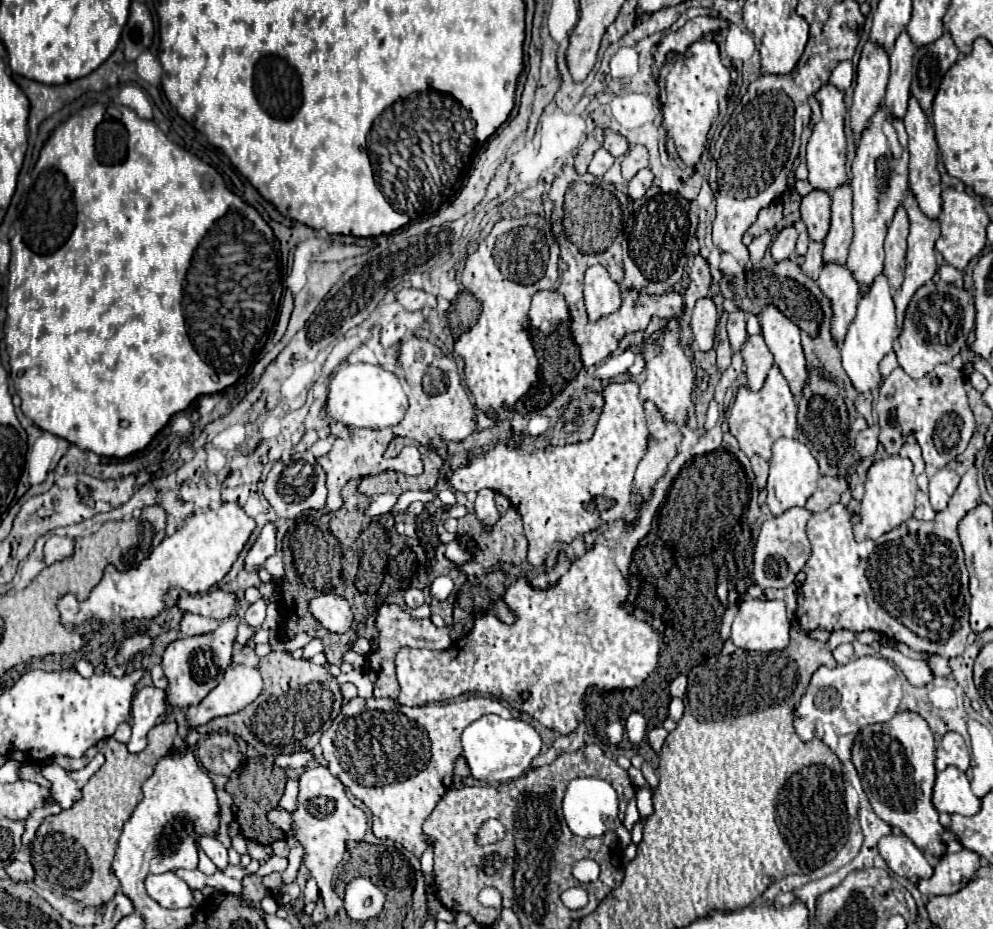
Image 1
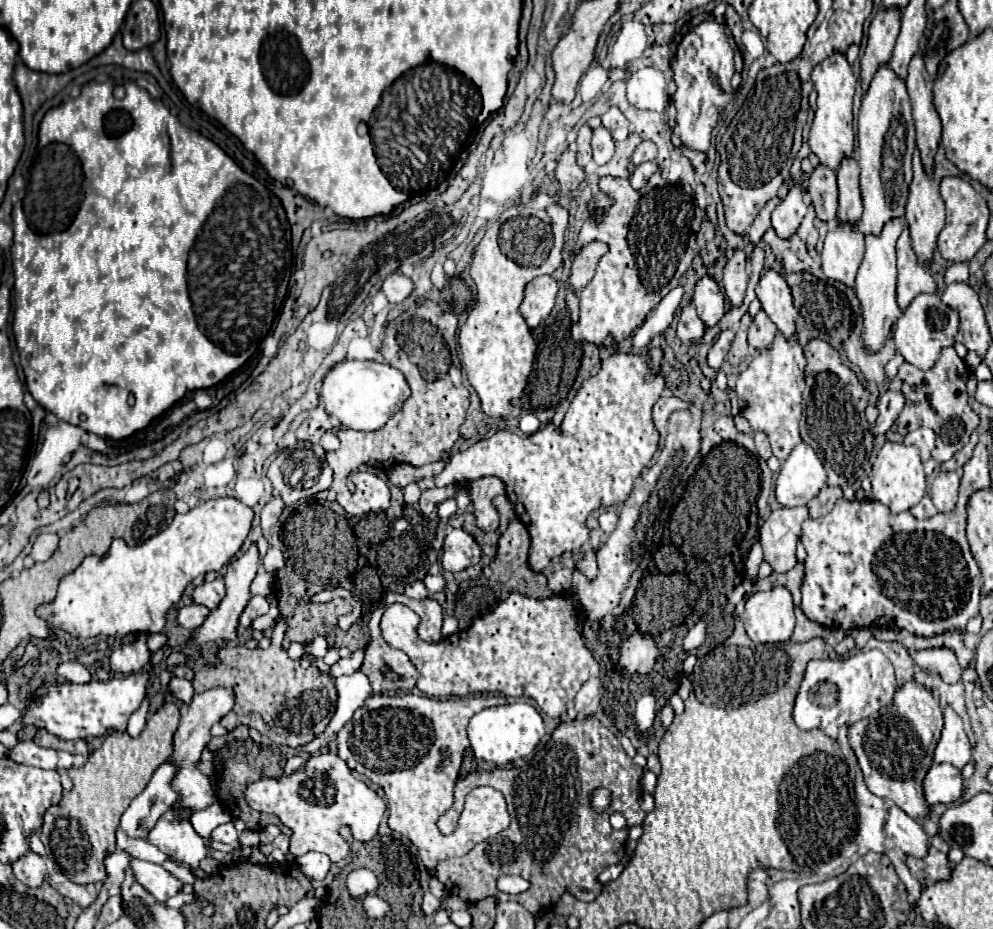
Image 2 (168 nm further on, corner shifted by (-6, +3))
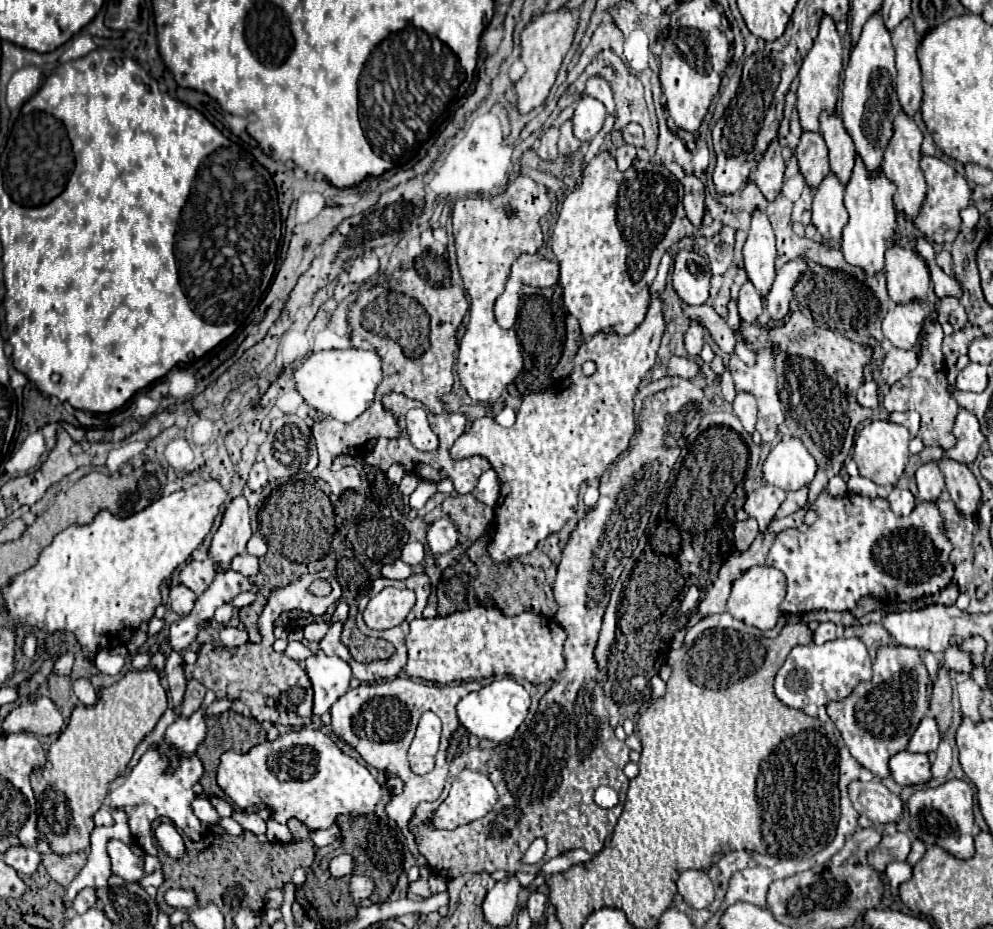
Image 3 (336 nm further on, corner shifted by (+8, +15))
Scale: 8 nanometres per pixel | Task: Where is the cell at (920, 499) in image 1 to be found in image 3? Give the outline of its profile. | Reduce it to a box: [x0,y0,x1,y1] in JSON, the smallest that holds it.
[888,486,916,516]

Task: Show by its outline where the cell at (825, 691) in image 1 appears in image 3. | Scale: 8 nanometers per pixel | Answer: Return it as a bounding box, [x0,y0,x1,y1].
[774,638,872,708]

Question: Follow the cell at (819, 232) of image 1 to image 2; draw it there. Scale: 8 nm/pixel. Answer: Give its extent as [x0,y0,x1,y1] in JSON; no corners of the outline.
[808,166,838,222]

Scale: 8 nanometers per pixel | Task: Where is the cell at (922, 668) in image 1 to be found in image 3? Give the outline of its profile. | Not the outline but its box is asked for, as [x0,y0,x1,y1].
[944,646,972,676]

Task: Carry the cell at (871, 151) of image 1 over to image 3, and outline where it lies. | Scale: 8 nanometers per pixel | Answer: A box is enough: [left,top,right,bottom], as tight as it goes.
[842,12,900,174]

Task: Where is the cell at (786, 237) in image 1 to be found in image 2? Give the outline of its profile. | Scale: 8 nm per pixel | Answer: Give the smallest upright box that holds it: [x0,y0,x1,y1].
[772,184,808,240]

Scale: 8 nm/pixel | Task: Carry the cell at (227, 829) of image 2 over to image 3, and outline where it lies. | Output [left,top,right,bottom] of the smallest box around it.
[192,794,218,824]

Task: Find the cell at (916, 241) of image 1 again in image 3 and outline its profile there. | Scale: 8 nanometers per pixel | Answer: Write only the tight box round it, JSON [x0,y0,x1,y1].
[882,110,926,218]

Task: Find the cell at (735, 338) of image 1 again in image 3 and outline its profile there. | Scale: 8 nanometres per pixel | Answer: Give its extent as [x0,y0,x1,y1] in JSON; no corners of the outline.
[706,226,734,274]

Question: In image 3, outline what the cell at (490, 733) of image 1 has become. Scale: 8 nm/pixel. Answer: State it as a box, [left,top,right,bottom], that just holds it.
[458,678,530,742]

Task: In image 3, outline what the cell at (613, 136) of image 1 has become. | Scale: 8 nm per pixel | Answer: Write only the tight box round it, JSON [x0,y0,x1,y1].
[586,76,614,114]

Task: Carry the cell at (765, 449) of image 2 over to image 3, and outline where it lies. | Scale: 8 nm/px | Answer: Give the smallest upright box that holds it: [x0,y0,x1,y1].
[732,390,756,434]

